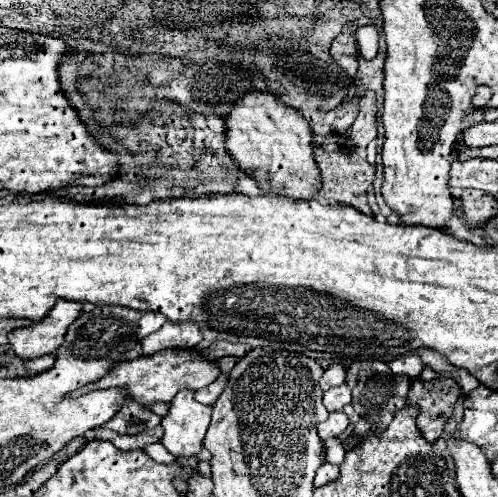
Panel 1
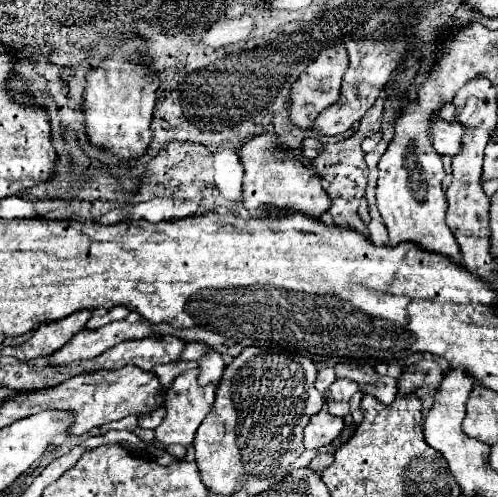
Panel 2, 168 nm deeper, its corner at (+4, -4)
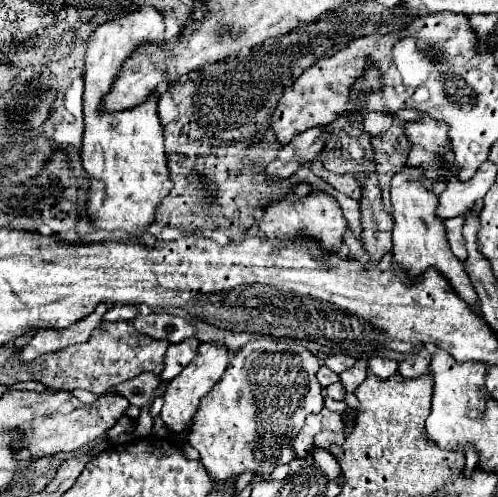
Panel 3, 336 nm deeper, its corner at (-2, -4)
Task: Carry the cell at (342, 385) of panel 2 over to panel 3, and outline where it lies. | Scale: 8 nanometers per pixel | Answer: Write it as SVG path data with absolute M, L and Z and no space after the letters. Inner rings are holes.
M359 358L357 364L345 372L339 374L341 382L345 384L345 390L347 392L355 392L355 388L367 378L367 360L365 358Z

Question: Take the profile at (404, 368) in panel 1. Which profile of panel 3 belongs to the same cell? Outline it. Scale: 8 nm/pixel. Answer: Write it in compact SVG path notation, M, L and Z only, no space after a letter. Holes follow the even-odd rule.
M373 354L369 358L369 370L379 378L387 378L387 376L393 376L397 372L397 362L391 358L383 358L379 354Z

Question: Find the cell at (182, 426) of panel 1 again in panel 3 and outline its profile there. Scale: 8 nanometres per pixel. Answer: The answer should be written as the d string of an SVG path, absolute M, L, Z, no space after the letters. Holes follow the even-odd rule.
M209 340L209 342L199 344L197 356L183 368L183 372L177 378L173 378L169 382L169 386L163 394L163 408L161 408L159 416L171 432L183 432L191 424L201 398L219 382L219 378L225 372L227 364L229 364L229 350L221 340L219 342Z

